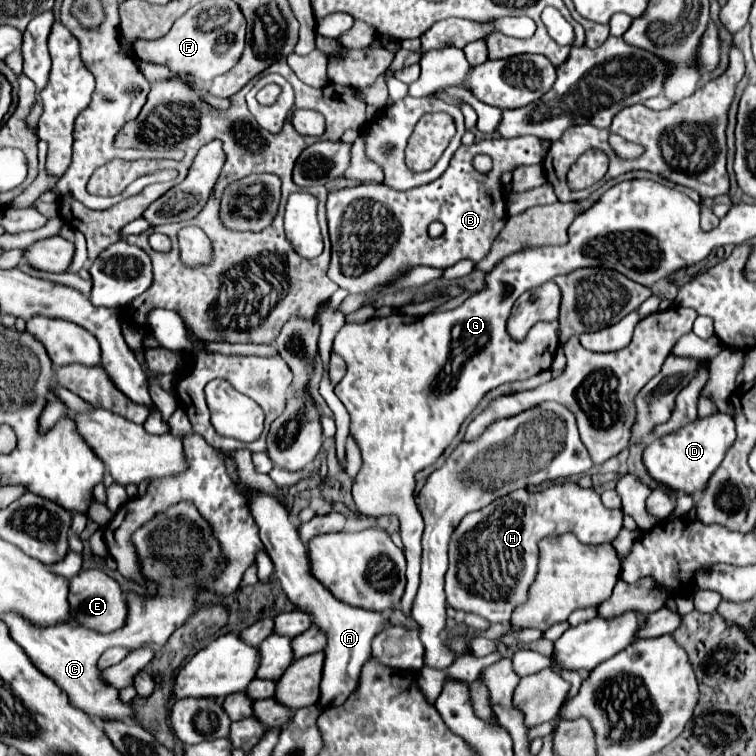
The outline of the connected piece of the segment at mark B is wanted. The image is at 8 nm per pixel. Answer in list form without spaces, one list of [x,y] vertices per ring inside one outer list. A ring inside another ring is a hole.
[[[521,136],[521,138],[499,138],[499,140],[481,140],[473,142],[469,146],[461,146],[457,154],[453,154],[449,168],[441,178],[437,178],[431,184],[417,186],[413,190],[393,190],[385,184],[359,184],[353,188],[341,188],[333,190],[327,196],[327,222],[329,222],[329,236],[331,236],[331,266],[329,266],[329,278],[349,294],[361,294],[377,284],[383,284],[397,276],[401,270],[417,264],[433,266],[433,268],[447,268],[457,264],[459,260],[483,260],[497,234],[507,222],[505,212],[505,200],[501,194],[499,176],[503,172],[515,170],[517,166],[529,164],[529,156],[539,156],[539,160],[545,158],[545,150],[541,148],[539,140],[533,136]],[[477,154],[487,154],[493,158],[493,168],[487,174],[481,174],[473,168],[473,158]],[[431,222],[441,222],[445,226],[445,232],[439,238],[431,238],[427,234],[427,228]]]

